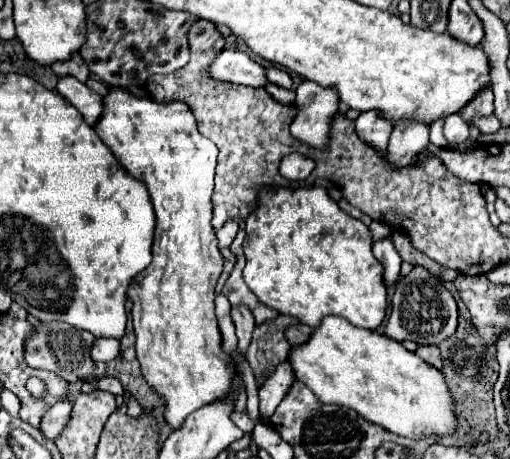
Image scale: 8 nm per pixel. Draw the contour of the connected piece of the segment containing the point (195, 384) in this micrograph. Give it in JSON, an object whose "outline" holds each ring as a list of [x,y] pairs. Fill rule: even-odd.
{"outline":[[[111,88],[103,98],[105,112],[95,124],[95,132],[109,146],[113,156],[129,176],[141,180],[151,196],[151,204],[157,216],[155,240],[153,240],[153,260],[137,276],[137,282],[129,288],[129,298],[133,300],[133,326],[137,336],[137,360],[141,364],[141,374],[149,388],[157,392],[165,402],[165,420],[177,430],[185,418],[211,404],[223,400],[235,376],[233,362],[229,354],[221,348],[221,330],[215,316],[215,284],[221,276],[223,256],[217,248],[215,230],[211,226],[211,194],[213,194],[213,174],[217,162],[217,146],[199,134],[193,112],[185,102],[157,104],[151,98],[137,98],[121,88]]]}

